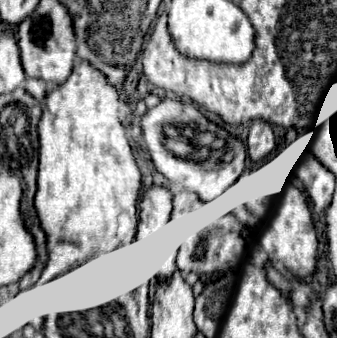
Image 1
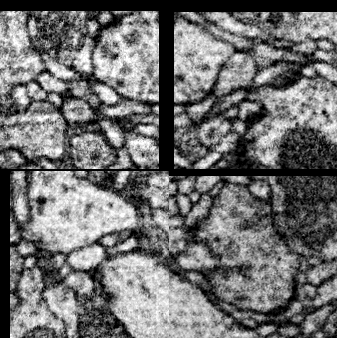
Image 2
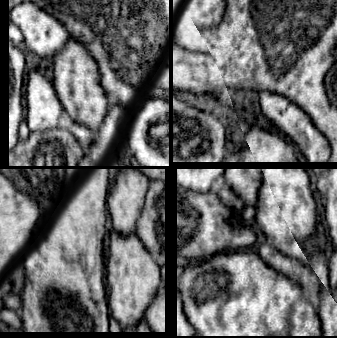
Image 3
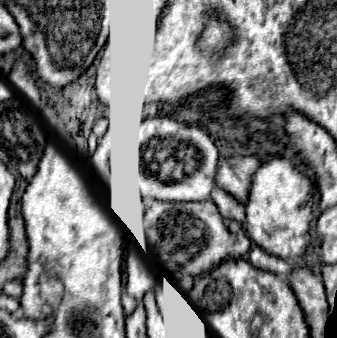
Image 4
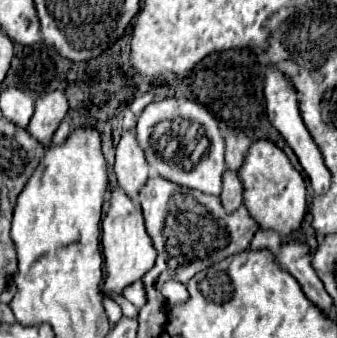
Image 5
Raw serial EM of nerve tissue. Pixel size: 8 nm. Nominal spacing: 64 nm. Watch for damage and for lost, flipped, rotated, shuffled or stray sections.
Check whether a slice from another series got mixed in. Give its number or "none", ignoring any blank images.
2

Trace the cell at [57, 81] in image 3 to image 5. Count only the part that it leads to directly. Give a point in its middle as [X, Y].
[50, 109]

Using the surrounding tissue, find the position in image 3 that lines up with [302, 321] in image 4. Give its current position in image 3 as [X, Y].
[319, 322]

